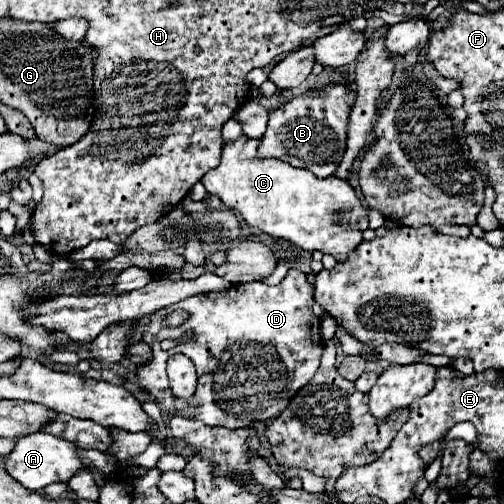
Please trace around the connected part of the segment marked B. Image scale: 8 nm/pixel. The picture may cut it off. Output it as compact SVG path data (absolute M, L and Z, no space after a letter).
M325 84L307 88L269 114L267 132L261 138L257 154L261 158L279 158L291 166L305 168L317 178L327 178L337 170L345 150L345 134L349 110L353 106L353 90L345 84Z

